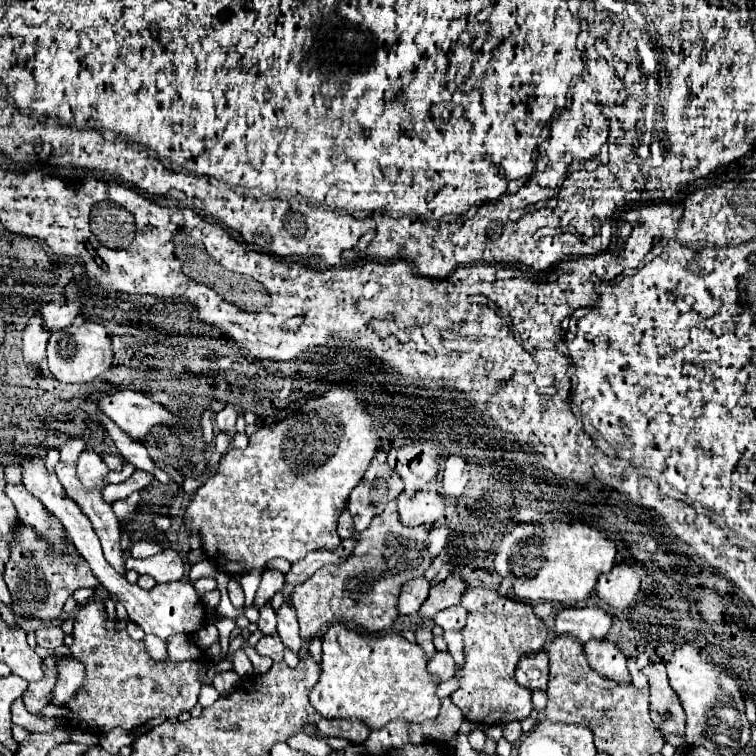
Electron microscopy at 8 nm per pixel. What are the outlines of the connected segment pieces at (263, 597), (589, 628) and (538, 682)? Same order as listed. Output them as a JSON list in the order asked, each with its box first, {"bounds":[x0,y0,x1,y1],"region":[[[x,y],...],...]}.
[{"bounds":[255,570,285,608],"region":[[[267,570],[267,572],[263,572],[261,584],[259,584],[257,594],[255,594],[255,606],[261,608],[267,600],[271,600],[273,594],[283,588],[283,582],[285,582],[285,574],[283,572],[279,572],[279,570]]]},{"bounds":[555,606,613,644],"region":[[[567,606],[555,620],[555,634],[575,632],[575,638],[587,644],[589,638],[603,640],[611,628],[611,620],[613,616],[601,606]]]},{"bounds":[515,650,549,690],"region":[[[545,650],[521,656],[515,678],[519,684],[523,684],[529,690],[535,690],[535,688],[545,690],[547,678],[549,678],[549,658],[547,658]]]}]

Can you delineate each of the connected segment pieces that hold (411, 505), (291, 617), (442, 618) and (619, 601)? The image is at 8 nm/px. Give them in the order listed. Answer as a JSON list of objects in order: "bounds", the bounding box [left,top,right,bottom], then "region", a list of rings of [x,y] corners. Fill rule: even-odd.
[{"bounds":[399,479,443,524],"region":[[[436,479],[431,480],[427,486],[419,488],[413,498],[401,494],[399,496],[399,516],[403,524],[433,524],[439,514],[443,512],[443,496],[439,496],[439,484]]]},{"bounds":[277,604,303,654],"region":[[[283,604],[277,610],[277,630],[279,630],[283,644],[289,650],[293,650],[297,654],[303,650],[303,640],[299,636],[299,624],[297,624],[297,616],[295,616],[295,608],[291,608],[291,604]]]},{"bounds":[435,604,467,630],"region":[[[461,604],[445,608],[435,616],[435,624],[439,624],[443,630],[461,630],[465,626],[465,620],[467,620],[467,610]]]},{"bounds":[595,564,641,610],"region":[[[615,564],[611,572],[599,576],[595,586],[595,596],[601,604],[609,608],[623,610],[631,606],[635,594],[639,592],[641,578],[629,564]]]}]

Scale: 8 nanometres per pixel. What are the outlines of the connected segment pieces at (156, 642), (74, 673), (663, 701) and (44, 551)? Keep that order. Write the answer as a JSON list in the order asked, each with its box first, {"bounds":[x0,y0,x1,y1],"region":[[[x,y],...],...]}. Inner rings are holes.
[{"bounds":[145,634,167,660],"region":[[[145,634],[145,644],[147,644],[147,652],[155,658],[155,660],[163,660],[167,656],[167,646],[165,642],[161,642],[159,638],[155,638],[153,634]]]},{"bounds":[53,658,85,706],"region":[[[71,658],[59,660],[57,670],[59,670],[59,680],[55,686],[53,704],[63,706],[71,698],[71,694],[75,694],[79,684],[83,684],[85,672],[83,672],[83,664],[77,664],[77,660],[71,660]]]},{"bounds":[643,664,685,734],"region":[[[649,664],[643,668],[643,674],[651,686],[651,718],[655,726],[667,734],[685,734],[685,712],[675,696],[675,690],[667,684],[665,664]]]},{"bounds":[5,522,99,620],"region":[[[17,522],[15,524],[15,536],[11,538],[11,556],[9,556],[9,562],[5,564],[5,584],[13,596],[13,614],[19,616],[19,618],[39,618],[39,620],[57,620],[63,612],[63,604],[65,600],[79,588],[97,588],[99,586],[99,580],[93,576],[89,564],[69,552],[59,552],[55,550],[47,540],[41,538],[41,534],[33,528],[33,526],[27,526],[23,522]]]}]

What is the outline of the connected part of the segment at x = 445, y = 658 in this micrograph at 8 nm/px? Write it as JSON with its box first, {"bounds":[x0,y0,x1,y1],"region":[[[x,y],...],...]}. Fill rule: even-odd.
{"bounds":[427,652,455,680],"region":[[[437,652],[429,660],[427,666],[429,666],[431,674],[435,674],[441,680],[449,680],[453,676],[453,672],[455,672],[455,662],[453,662],[453,656],[449,652]]]}

